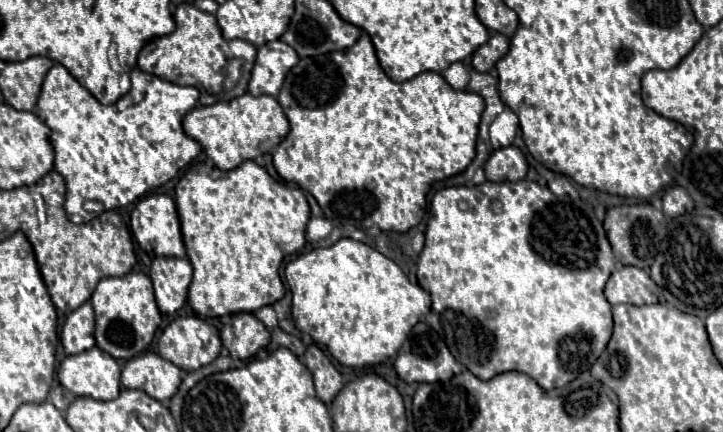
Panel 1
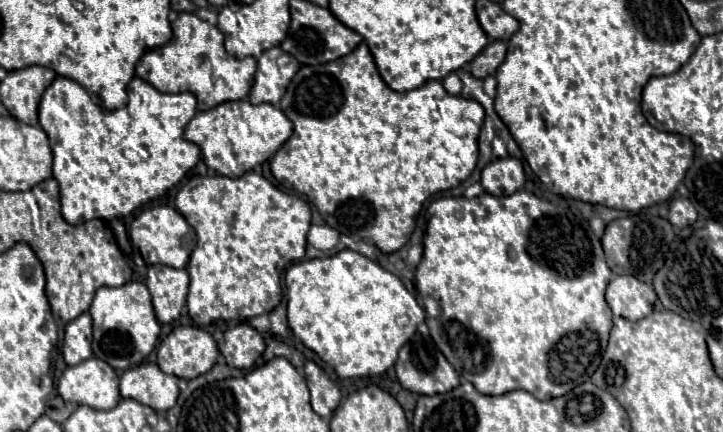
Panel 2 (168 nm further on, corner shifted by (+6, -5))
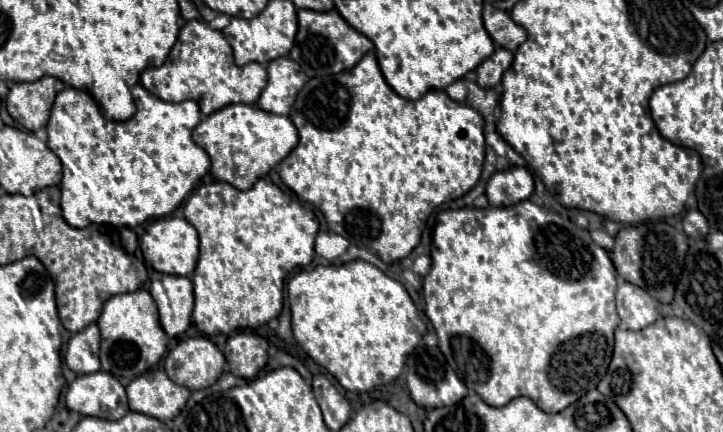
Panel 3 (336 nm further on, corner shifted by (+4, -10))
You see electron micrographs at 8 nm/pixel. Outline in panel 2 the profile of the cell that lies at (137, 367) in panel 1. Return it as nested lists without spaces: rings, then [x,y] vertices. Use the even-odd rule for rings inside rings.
[[[156,363],[130,367],[120,377],[120,395],[136,399],[154,411],[168,411],[178,399],[178,377],[164,373]]]

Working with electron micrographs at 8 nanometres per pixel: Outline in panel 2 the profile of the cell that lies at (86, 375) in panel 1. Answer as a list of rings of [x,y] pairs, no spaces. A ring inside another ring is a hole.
[[[98,357],[66,367],[58,379],[58,395],[76,405],[112,409],[120,401],[116,371]]]

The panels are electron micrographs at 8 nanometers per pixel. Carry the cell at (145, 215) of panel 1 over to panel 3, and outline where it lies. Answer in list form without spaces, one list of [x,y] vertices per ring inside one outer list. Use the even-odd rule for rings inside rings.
[[[166,216],[166,218],[158,218],[150,222],[140,240],[140,248],[142,248],[144,260],[156,272],[164,272],[164,274],[190,276],[198,262],[198,234],[194,226],[190,226],[190,222],[176,216]]]

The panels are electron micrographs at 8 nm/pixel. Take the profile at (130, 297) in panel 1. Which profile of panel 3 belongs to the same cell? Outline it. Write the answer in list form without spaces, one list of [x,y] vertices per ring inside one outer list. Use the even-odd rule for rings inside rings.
[[[148,290],[112,296],[104,304],[104,310],[98,318],[98,326],[102,334],[100,344],[102,370],[114,374],[120,380],[138,378],[138,374],[150,370],[166,352],[168,336],[158,322],[158,308],[154,306],[154,300],[150,298]]]

